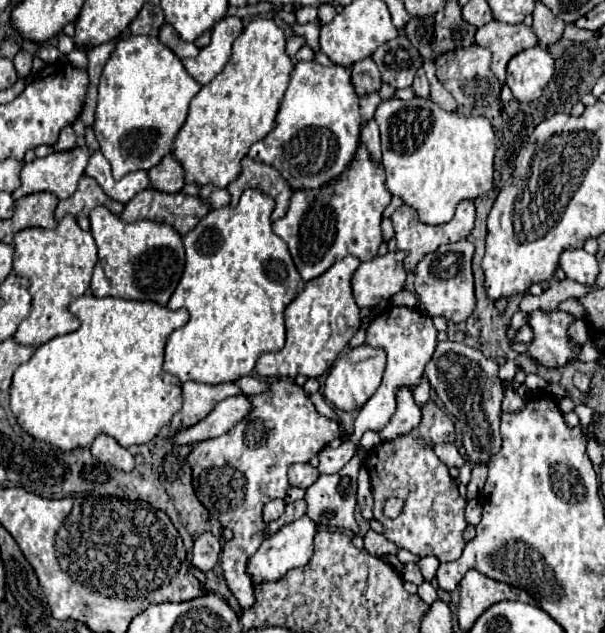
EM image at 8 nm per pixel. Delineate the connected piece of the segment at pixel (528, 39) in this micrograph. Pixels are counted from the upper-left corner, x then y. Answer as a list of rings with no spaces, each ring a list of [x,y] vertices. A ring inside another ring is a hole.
[[[491,21],[483,25],[477,35],[475,43],[481,47],[489,47],[493,51],[493,61],[491,69],[499,77],[501,83],[505,83],[505,71],[507,63],[521,51],[535,47],[537,45],[537,35],[533,33],[531,27],[517,23],[517,25],[507,25],[501,21]]]

